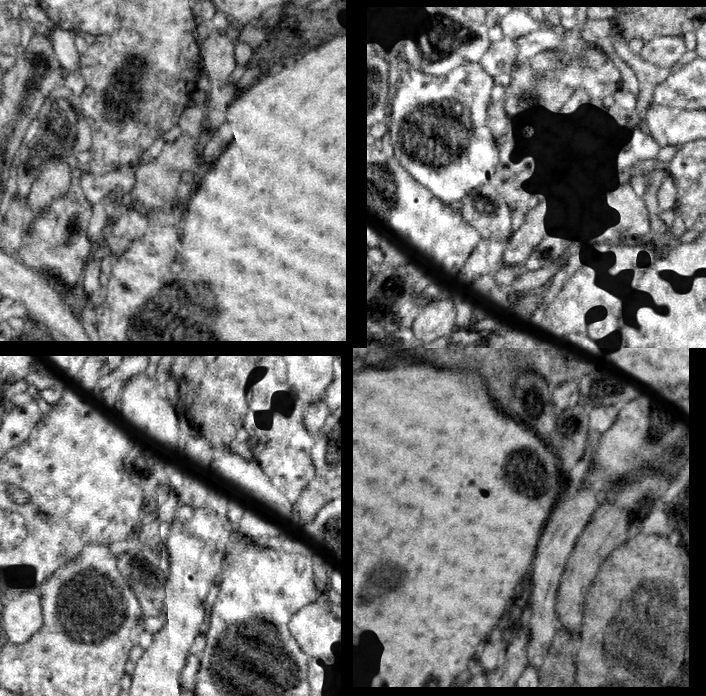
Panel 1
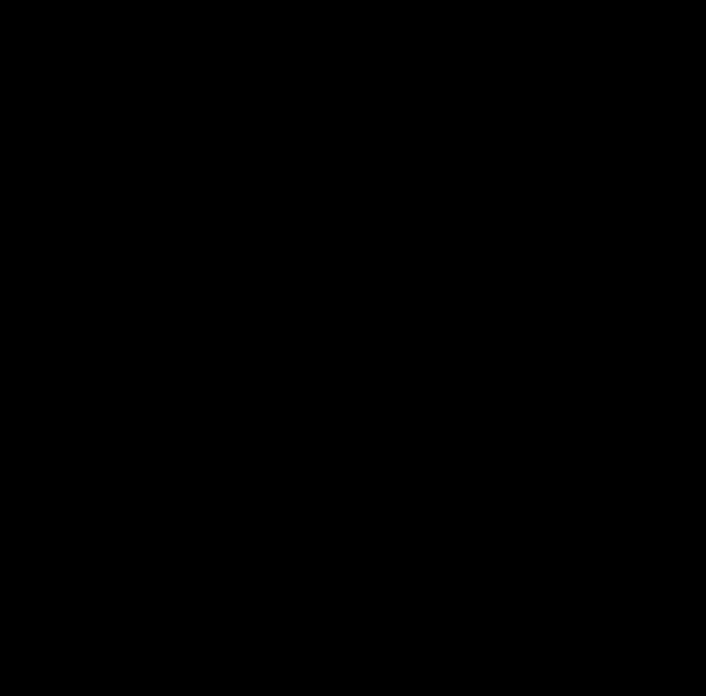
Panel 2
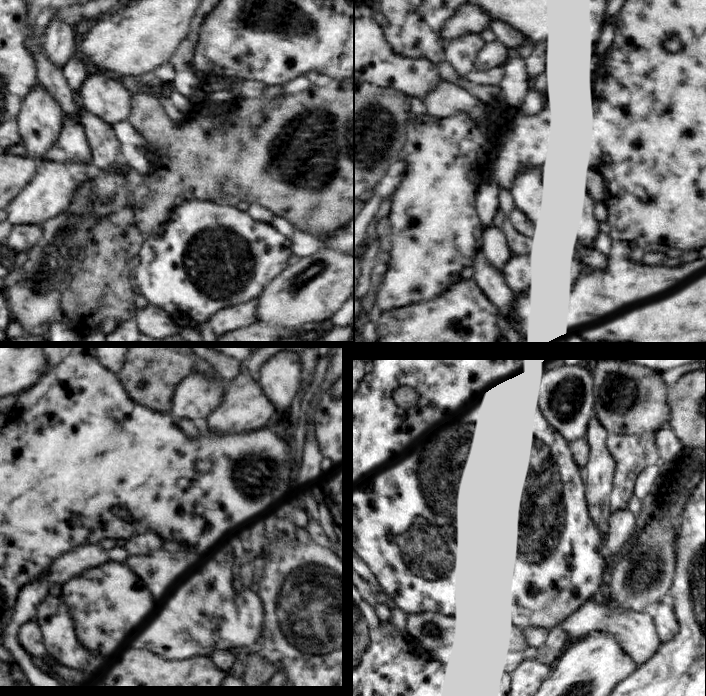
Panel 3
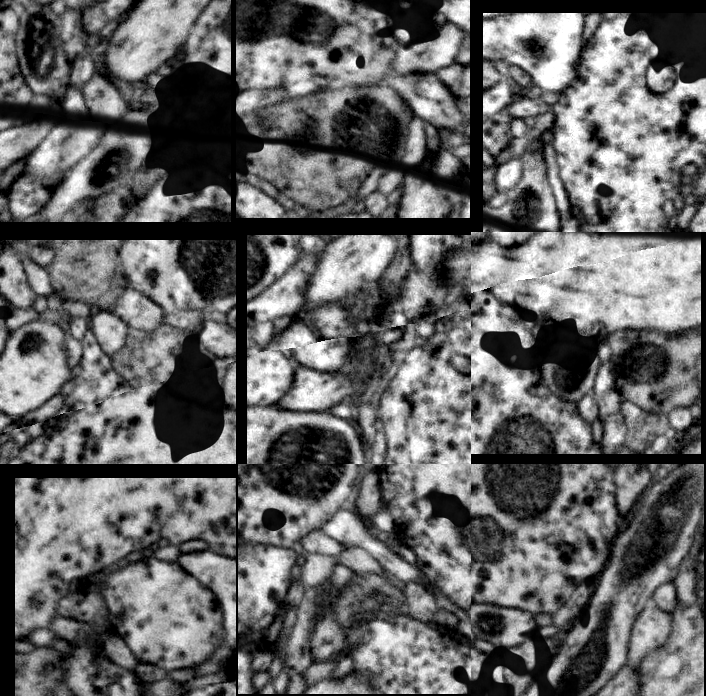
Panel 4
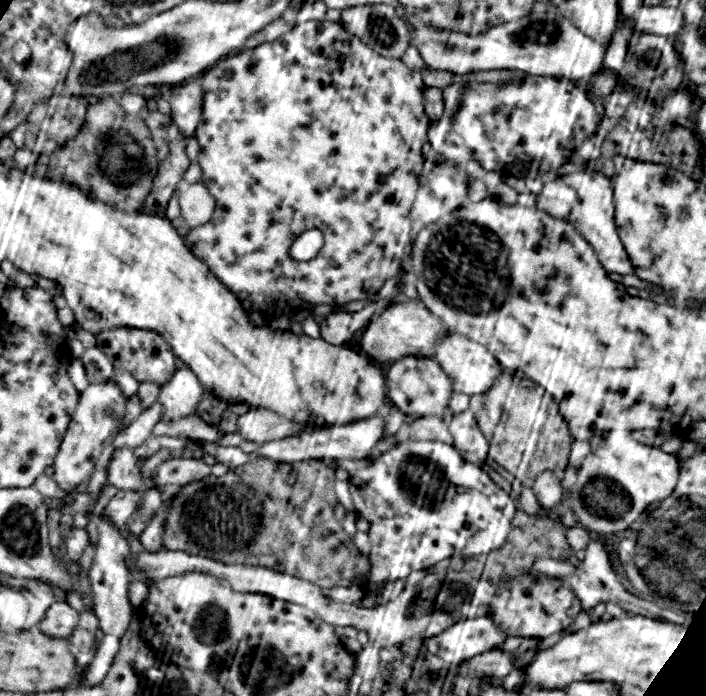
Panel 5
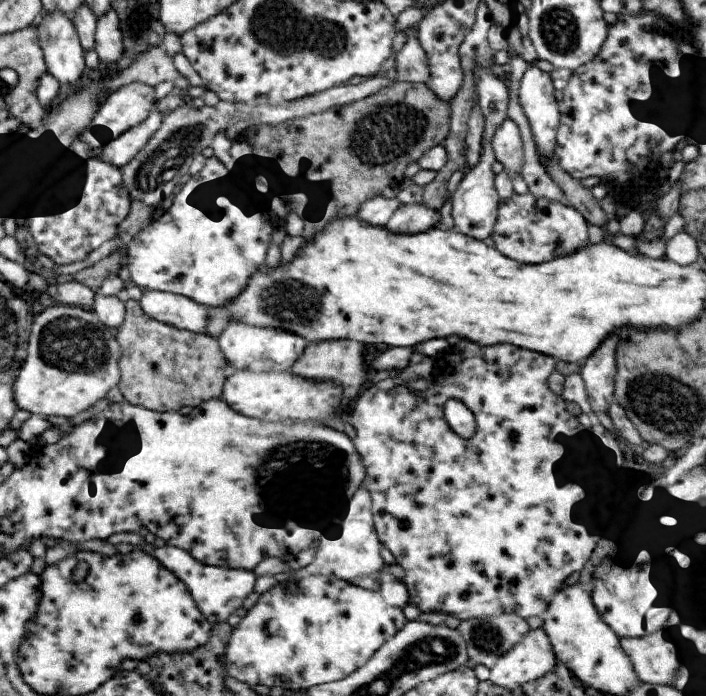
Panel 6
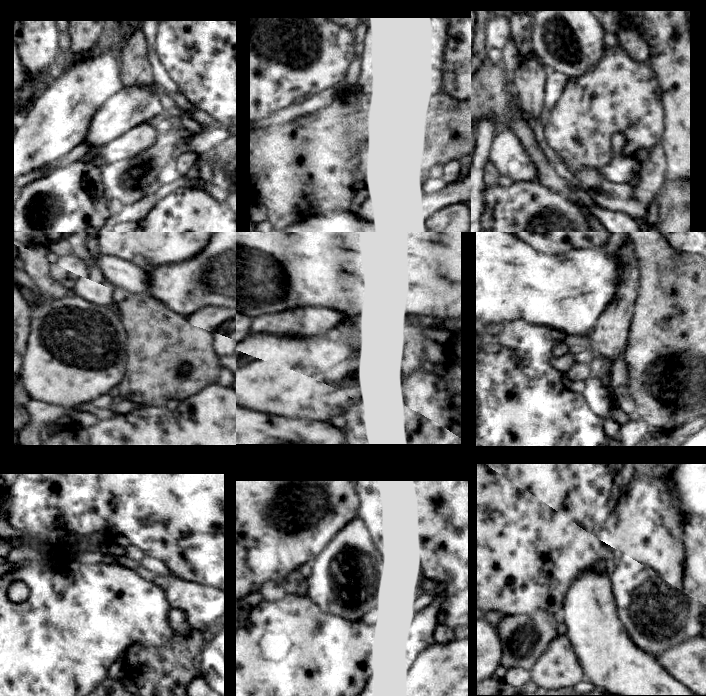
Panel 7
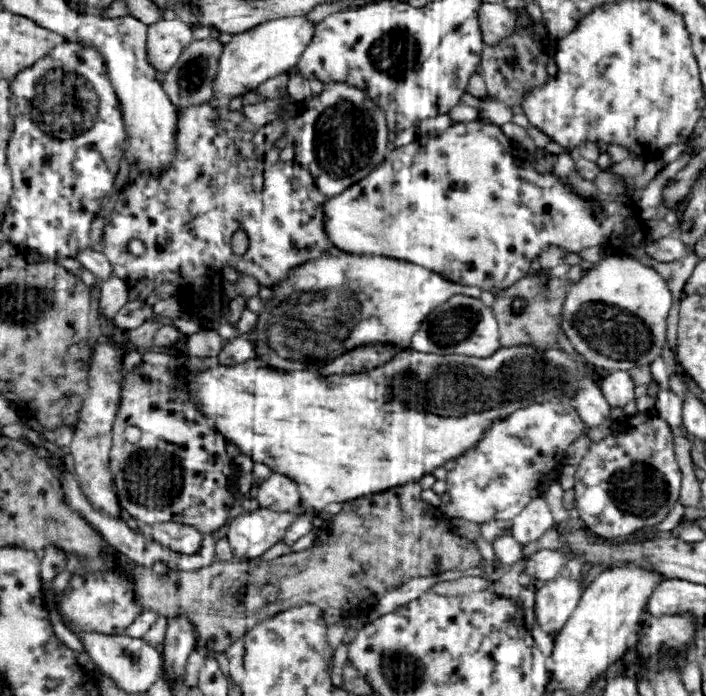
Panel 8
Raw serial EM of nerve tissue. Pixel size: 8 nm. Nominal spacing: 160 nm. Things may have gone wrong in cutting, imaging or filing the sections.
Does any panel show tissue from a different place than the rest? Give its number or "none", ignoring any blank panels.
1

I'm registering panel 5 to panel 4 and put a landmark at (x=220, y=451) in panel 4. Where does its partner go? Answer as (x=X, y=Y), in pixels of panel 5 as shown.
(x=536, y=327)

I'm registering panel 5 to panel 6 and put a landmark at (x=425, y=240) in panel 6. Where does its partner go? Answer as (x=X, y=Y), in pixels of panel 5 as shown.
(x=237, y=406)

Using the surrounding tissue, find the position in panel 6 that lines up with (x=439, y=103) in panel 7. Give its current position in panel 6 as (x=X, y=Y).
(x=410, y=91)

